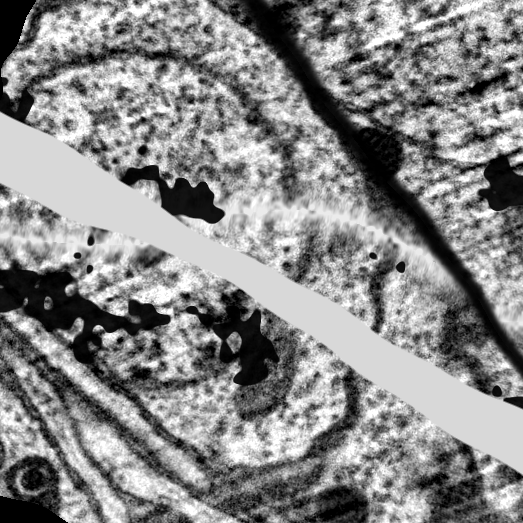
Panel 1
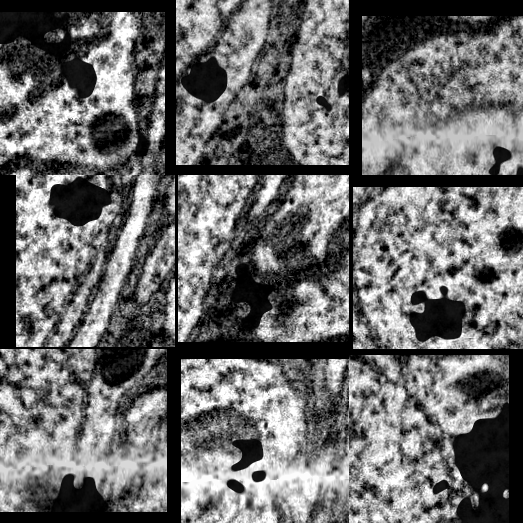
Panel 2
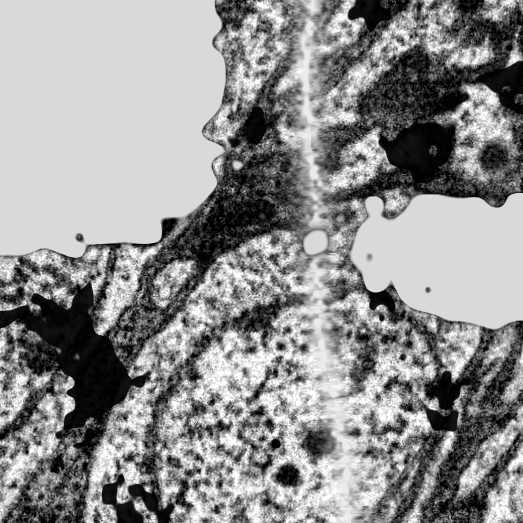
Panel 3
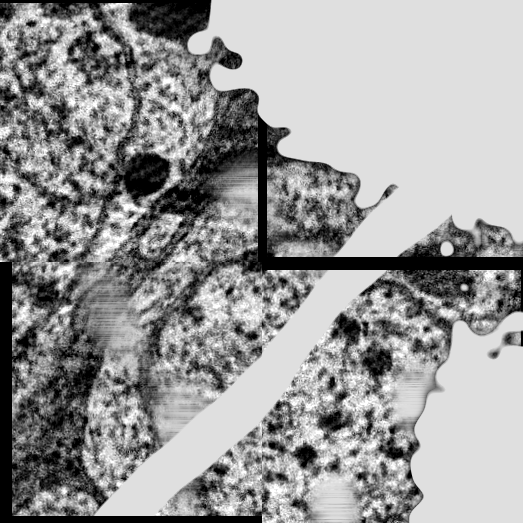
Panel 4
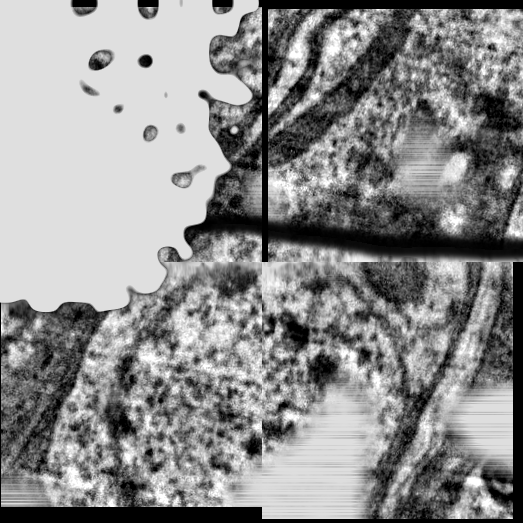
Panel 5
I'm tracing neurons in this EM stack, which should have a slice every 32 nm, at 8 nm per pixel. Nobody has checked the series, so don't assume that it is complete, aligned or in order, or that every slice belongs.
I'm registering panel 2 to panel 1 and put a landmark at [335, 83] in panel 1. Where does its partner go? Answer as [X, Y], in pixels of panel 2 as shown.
[67, 426]

